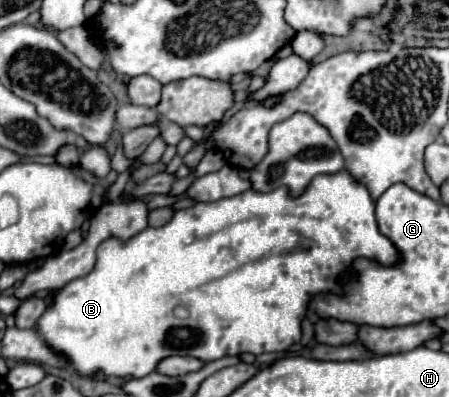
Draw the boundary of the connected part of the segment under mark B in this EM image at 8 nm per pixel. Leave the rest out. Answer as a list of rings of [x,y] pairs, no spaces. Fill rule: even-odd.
[[[342,169],[338,171],[338,175],[316,175],[304,189],[304,193],[298,197],[294,197],[286,187],[278,187],[268,193],[248,189],[234,197],[224,197],[212,203],[196,203],[194,207],[180,209],[166,225],[146,227],[128,241],[106,239],[98,247],[98,259],[94,269],[86,277],[74,279],[60,291],[56,291],[54,305],[50,305],[38,319],[38,331],[42,333],[46,345],[66,355],[72,367],[82,377],[92,377],[98,369],[104,371],[108,377],[146,377],[156,369],[160,359],[170,355],[188,355],[200,361],[214,361],[224,355],[260,355],[270,351],[286,351],[302,339],[302,321],[306,317],[306,303],[310,303],[310,295],[338,291],[338,279],[342,279],[342,271],[350,271],[350,263],[360,257],[378,259],[378,263],[398,263],[398,251],[394,251],[394,243],[390,243],[390,239],[386,239],[386,235],[378,231],[370,191],[366,191],[366,187],[362,187],[362,183],[358,183],[348,171]]]

